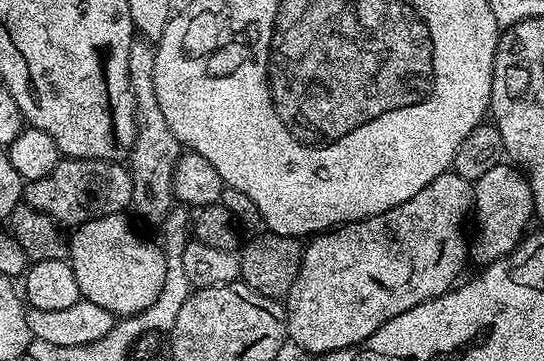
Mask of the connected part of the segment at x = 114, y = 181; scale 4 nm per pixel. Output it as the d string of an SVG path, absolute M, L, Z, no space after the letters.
M71 157L58 161L55 171L51 175L43 175L43 179L35 179L28 182L23 189L24 204L35 207L37 211L43 211L58 226L76 227L85 221L99 219L103 215L115 215L125 213L133 204L133 177L128 168L119 161L100 161L99 159L79 159Z

